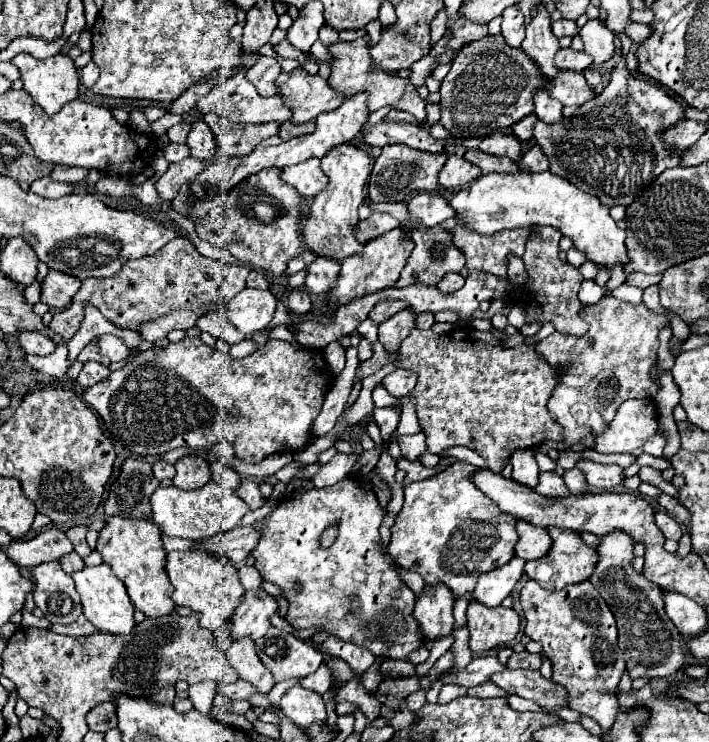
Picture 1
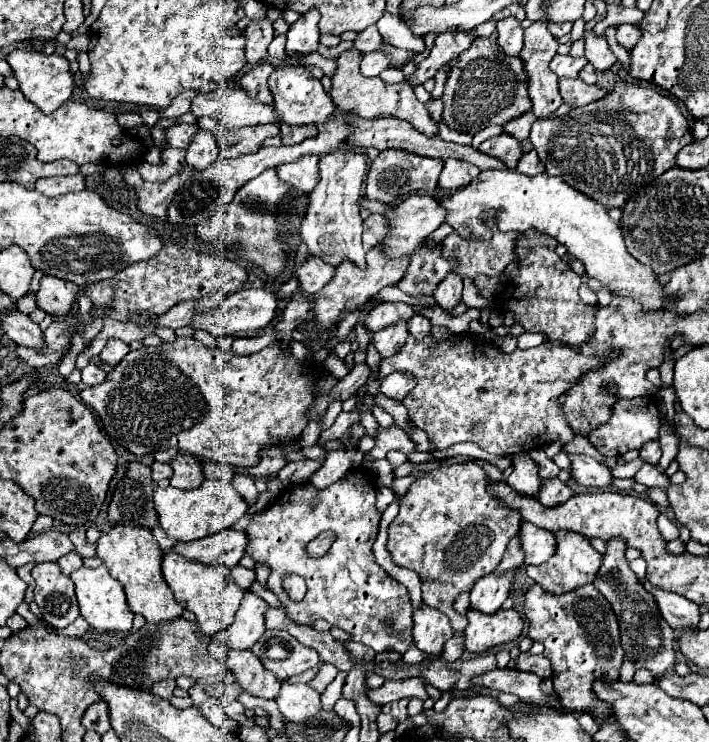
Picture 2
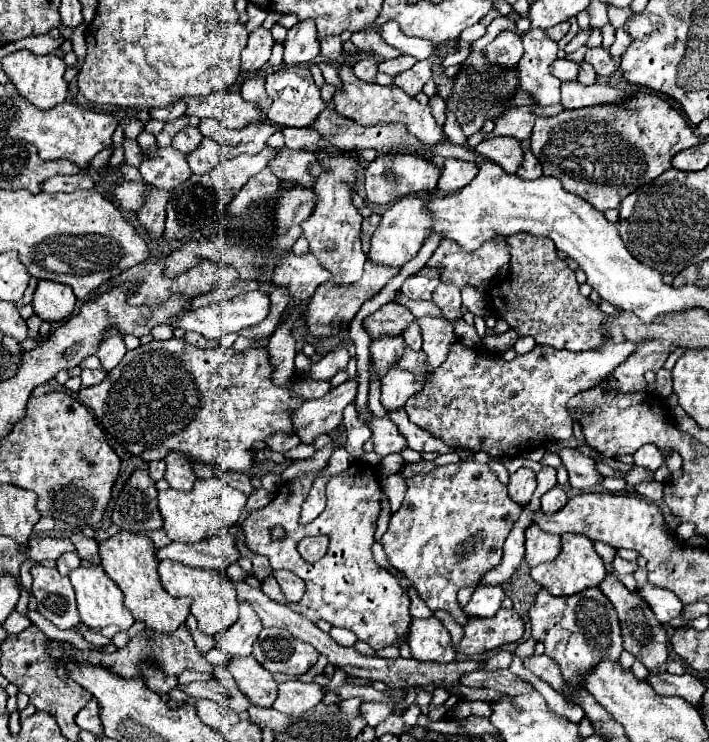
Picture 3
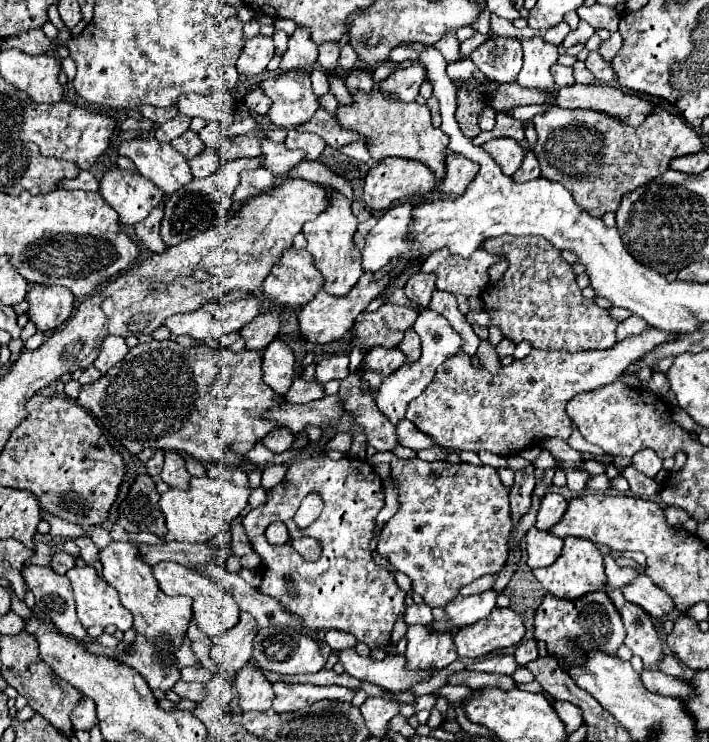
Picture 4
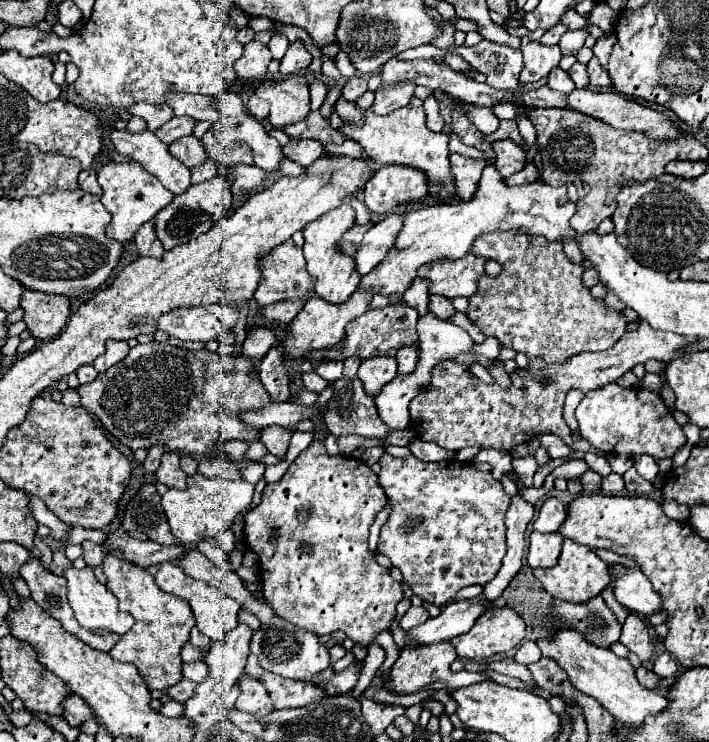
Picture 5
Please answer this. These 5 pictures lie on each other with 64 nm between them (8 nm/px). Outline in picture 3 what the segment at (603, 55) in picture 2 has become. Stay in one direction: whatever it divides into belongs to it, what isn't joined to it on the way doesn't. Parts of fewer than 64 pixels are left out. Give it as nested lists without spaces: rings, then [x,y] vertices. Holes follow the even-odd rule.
[[[604,46],[588,48],[584,62],[592,64],[594,70],[596,70],[596,74],[600,74],[600,76],[610,76],[610,74],[616,70],[616,62],[614,62],[614,58],[606,52]]]

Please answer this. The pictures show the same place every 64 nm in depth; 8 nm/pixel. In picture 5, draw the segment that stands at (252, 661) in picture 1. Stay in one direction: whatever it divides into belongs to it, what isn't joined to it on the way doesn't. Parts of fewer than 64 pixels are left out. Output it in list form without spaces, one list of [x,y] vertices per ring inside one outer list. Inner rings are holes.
[[[244,674],[238,680],[238,686],[240,686],[240,696],[236,700],[238,710],[250,712],[250,714],[256,714],[256,716],[266,716],[268,712],[274,710],[272,700],[268,696],[268,690],[258,678]]]

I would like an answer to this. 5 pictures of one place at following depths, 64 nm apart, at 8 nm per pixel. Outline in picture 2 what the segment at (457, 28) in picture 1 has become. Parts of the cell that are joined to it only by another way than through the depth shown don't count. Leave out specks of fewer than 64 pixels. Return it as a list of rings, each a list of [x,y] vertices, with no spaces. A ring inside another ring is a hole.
[[[448,30],[448,32],[440,34],[434,42],[430,56],[420,62],[418,72],[408,82],[412,86],[416,86],[416,84],[424,84],[428,78],[434,78],[434,74],[438,72],[440,66],[448,64],[450,60],[456,60],[460,56],[460,52],[470,48],[470,44],[474,40],[476,40],[476,34],[472,30],[458,30],[458,32]]]

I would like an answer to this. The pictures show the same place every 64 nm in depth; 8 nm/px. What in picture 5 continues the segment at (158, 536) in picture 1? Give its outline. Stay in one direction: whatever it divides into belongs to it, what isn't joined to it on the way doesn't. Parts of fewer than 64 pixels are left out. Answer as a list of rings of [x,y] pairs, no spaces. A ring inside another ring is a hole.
[[[118,550],[106,552],[102,562],[104,574],[108,578],[108,588],[120,600],[120,608],[134,616],[134,626],[118,640],[118,644],[108,652],[118,662],[134,664],[140,670],[140,676],[148,684],[148,688],[168,690],[176,682],[182,680],[182,660],[180,648],[190,638],[190,628],[196,624],[190,604],[184,598],[170,596],[162,592],[146,568],[126,560]]]

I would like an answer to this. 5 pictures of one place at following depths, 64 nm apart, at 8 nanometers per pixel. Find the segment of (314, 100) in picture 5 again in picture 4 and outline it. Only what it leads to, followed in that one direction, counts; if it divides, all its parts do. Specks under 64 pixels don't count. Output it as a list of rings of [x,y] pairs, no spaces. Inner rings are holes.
[[[314,70],[311,72],[311,80],[314,93],[318,96],[318,100],[320,100],[321,96],[330,90],[326,75],[320,70]]]

